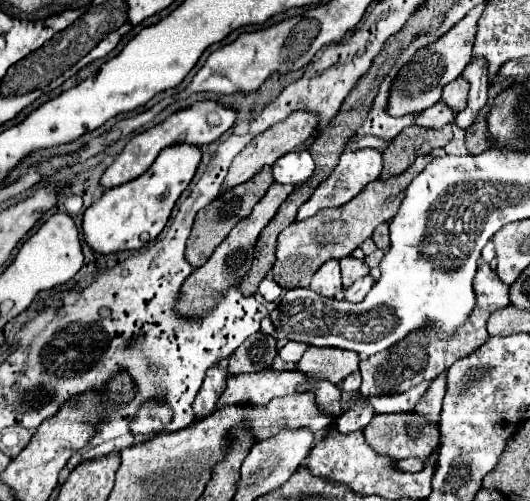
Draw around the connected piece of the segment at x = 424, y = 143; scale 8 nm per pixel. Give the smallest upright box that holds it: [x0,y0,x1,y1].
[380,124,452,180]

